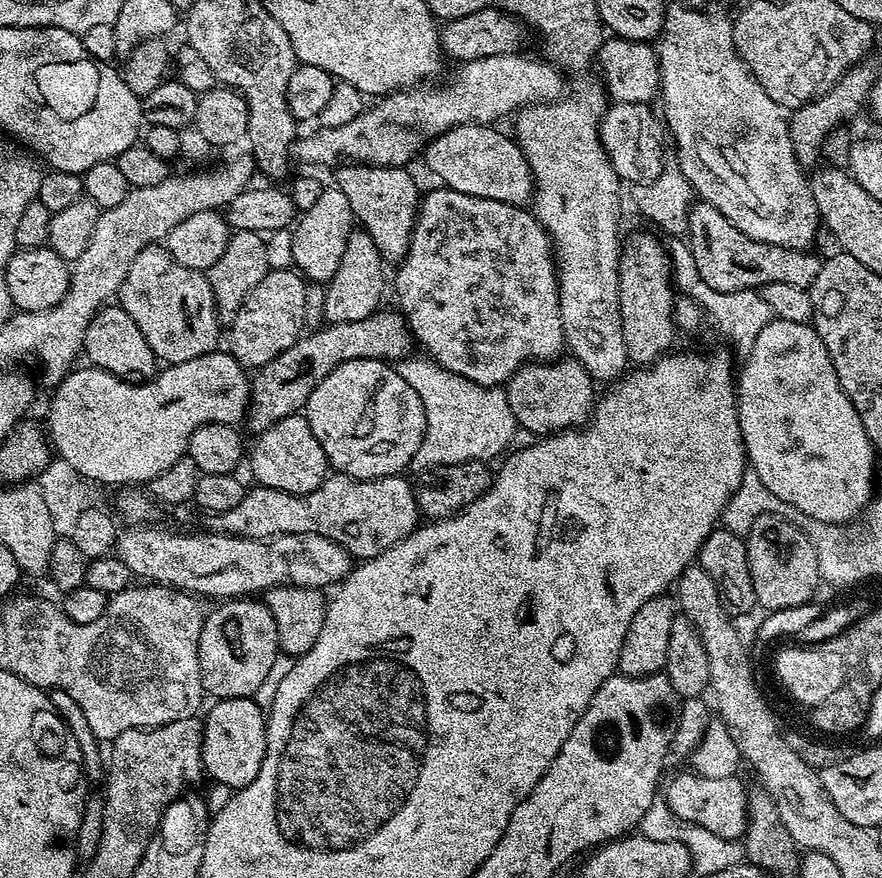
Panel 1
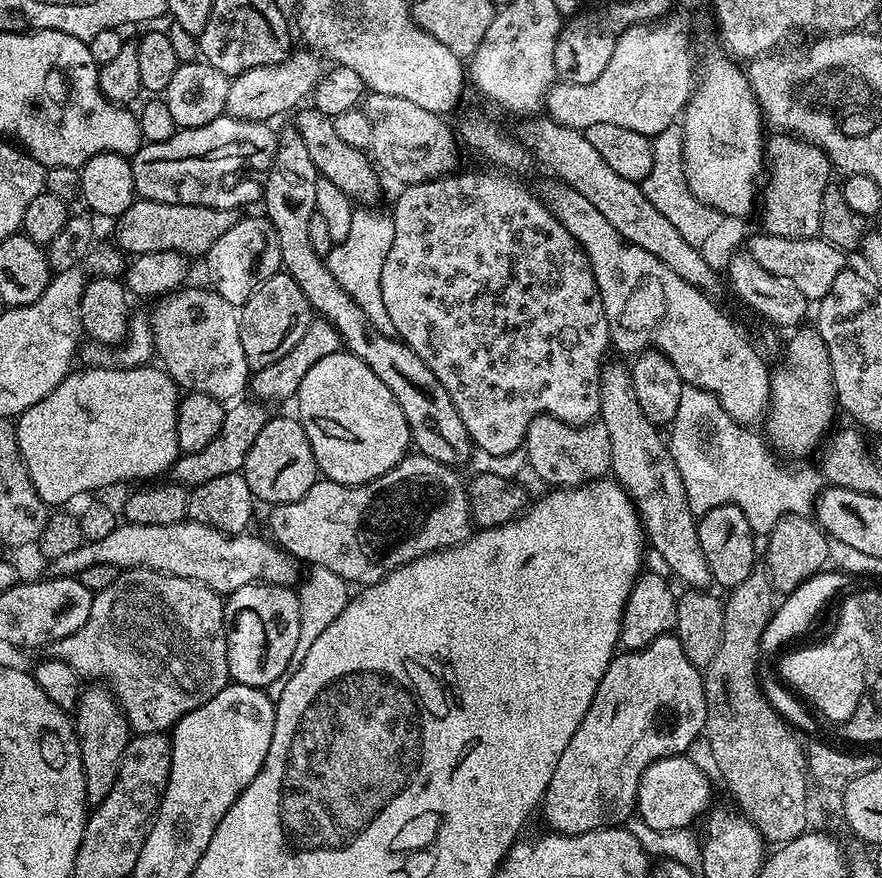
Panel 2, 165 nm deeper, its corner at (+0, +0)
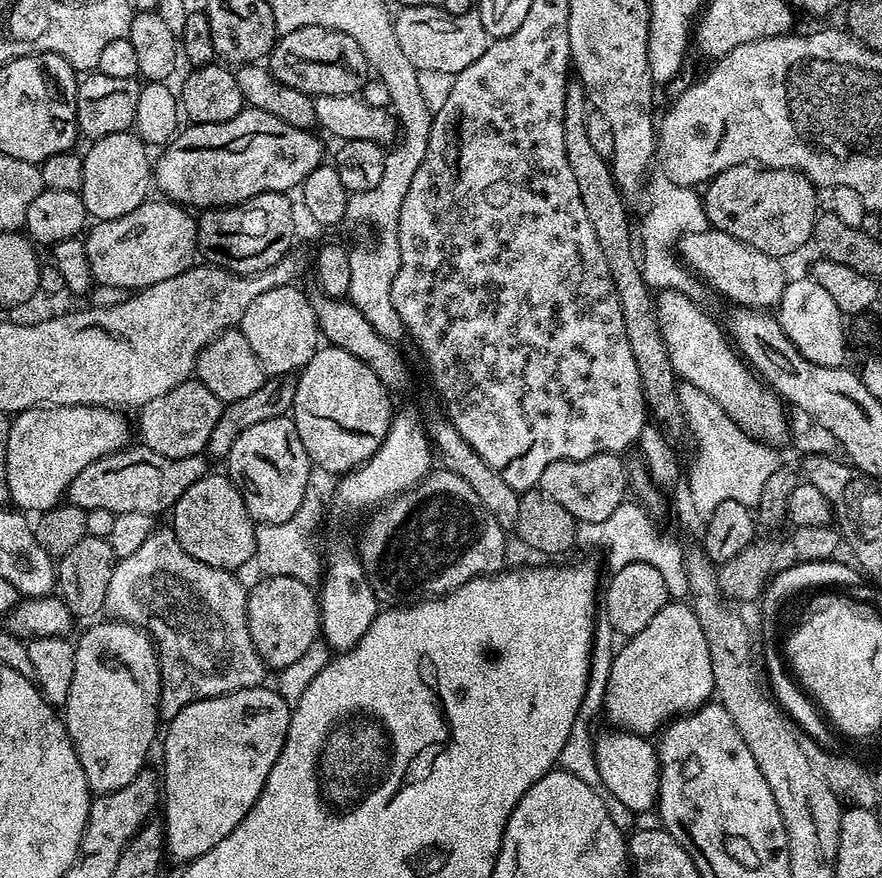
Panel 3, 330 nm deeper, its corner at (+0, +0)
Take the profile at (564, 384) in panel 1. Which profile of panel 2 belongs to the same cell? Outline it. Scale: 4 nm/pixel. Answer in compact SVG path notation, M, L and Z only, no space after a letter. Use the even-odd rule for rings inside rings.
M536 416L530 422L528 432L524 436L523 448L528 451L527 467L548 486L558 488L579 488L581 484L591 484L594 480L603 480L612 471L612 455L610 454L610 433L606 426L599 422L591 424L563 424L553 416Z

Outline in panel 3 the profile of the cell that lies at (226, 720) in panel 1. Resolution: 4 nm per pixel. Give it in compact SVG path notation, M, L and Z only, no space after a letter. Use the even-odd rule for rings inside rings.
M261 686L259 688L240 688L236 692L228 692L224 696L209 696L207 700L196 700L190 706L183 708L173 720L167 721L168 733L165 736L163 733L162 736L162 744L164 740L164 776L162 772L162 812L164 808L164 817L162 817L162 823L166 852L169 857L172 855L174 859L184 860L183 862L194 861L210 851L218 842L222 842L222 838L226 838L230 834L230 830L234 830L234 826L238 826L238 822L242 822L244 815L256 805L258 794L262 794L262 786L266 786L266 778L270 774L274 762L278 762L278 754L282 754L282 746L286 742L291 717L292 708L280 697L280 693L271 687Z

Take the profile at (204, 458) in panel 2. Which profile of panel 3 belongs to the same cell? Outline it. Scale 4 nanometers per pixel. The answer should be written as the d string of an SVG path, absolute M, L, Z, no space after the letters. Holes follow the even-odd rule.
M125 446L119 452L98 458L74 474L66 493L67 503L90 510L110 510L116 514L150 514L159 517L160 512L171 513L172 507L198 482L198 478L209 475L209 461L203 455L190 458L166 458L166 454L154 454L154 450L143 446Z

